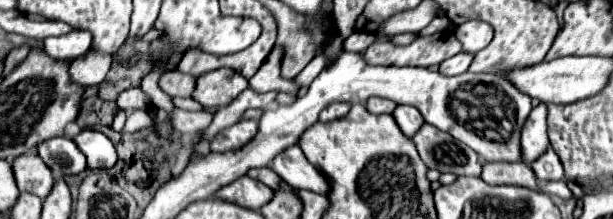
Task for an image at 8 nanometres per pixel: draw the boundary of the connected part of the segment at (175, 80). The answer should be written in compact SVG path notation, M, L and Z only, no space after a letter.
M172 70L160 78L160 88L168 96L182 96L182 98L192 98L194 94L194 82L196 78L190 74L182 74L178 70Z

